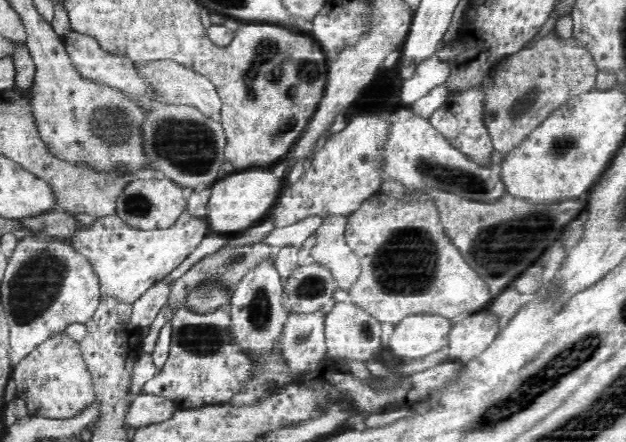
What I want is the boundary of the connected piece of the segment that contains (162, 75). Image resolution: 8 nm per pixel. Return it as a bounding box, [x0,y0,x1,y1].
[140,60,223,117]

